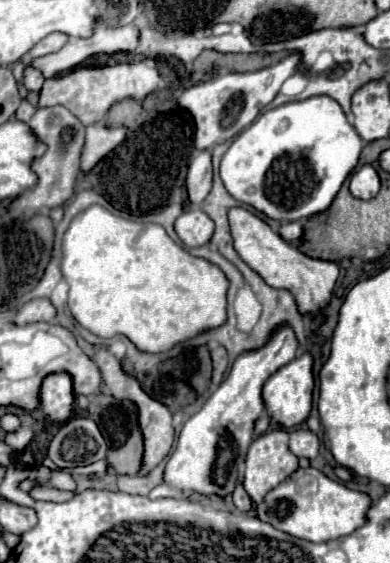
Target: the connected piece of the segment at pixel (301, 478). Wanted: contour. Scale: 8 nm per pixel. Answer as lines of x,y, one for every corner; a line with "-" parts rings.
308,467
298,469
278,487
274,487
266,495
266,499
260,505
256,505
256,513
258,519
274,525
278,531
290,533
292,537
304,541
322,543
350,535
354,529
358,529
358,525
364,525
368,521
366,511
370,509
370,505
372,499
366,493
352,491
344,483
328,479
322,471

